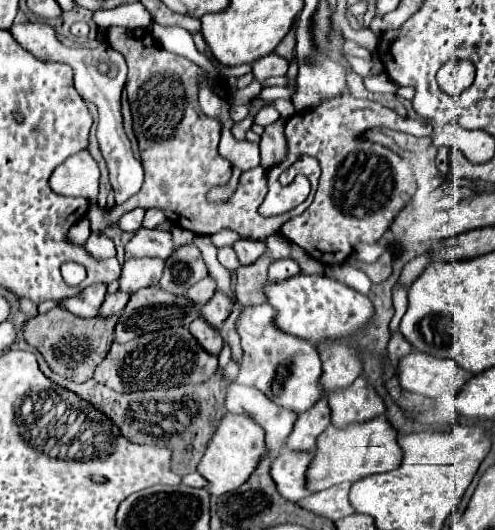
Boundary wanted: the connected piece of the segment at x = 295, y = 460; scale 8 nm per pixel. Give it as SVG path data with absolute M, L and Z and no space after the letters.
M284 448L278 454L278 458L272 462L270 474L278 486L278 492L284 498L298 502L300 498L306 498L310 494L310 490L306 488L306 470L312 458L314 458L314 452L304 454L304 452Z

